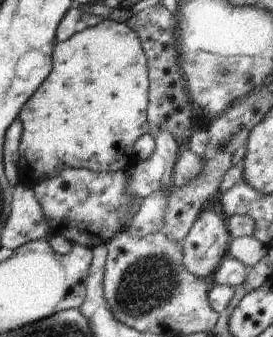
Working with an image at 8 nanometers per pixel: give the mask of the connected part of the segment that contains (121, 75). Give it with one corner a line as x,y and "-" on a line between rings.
102,20
93,27
88,27
81,32
76,32
72,37
66,41
55,42
52,52
52,69
50,75
44,80
44,83
38,87
34,95
26,100
22,106
17,119
20,120
23,130
19,145
19,162
18,175
22,184
33,188
39,181
43,179
54,177
58,175
62,169
68,168
86,168
93,172
113,172
113,171
127,171
131,168
128,161
130,151
133,145
150,131
150,126
147,118
147,109
149,104
149,75
147,68
147,57
145,51
142,49
140,38
138,34
128,27
124,22
119,23
115,20

